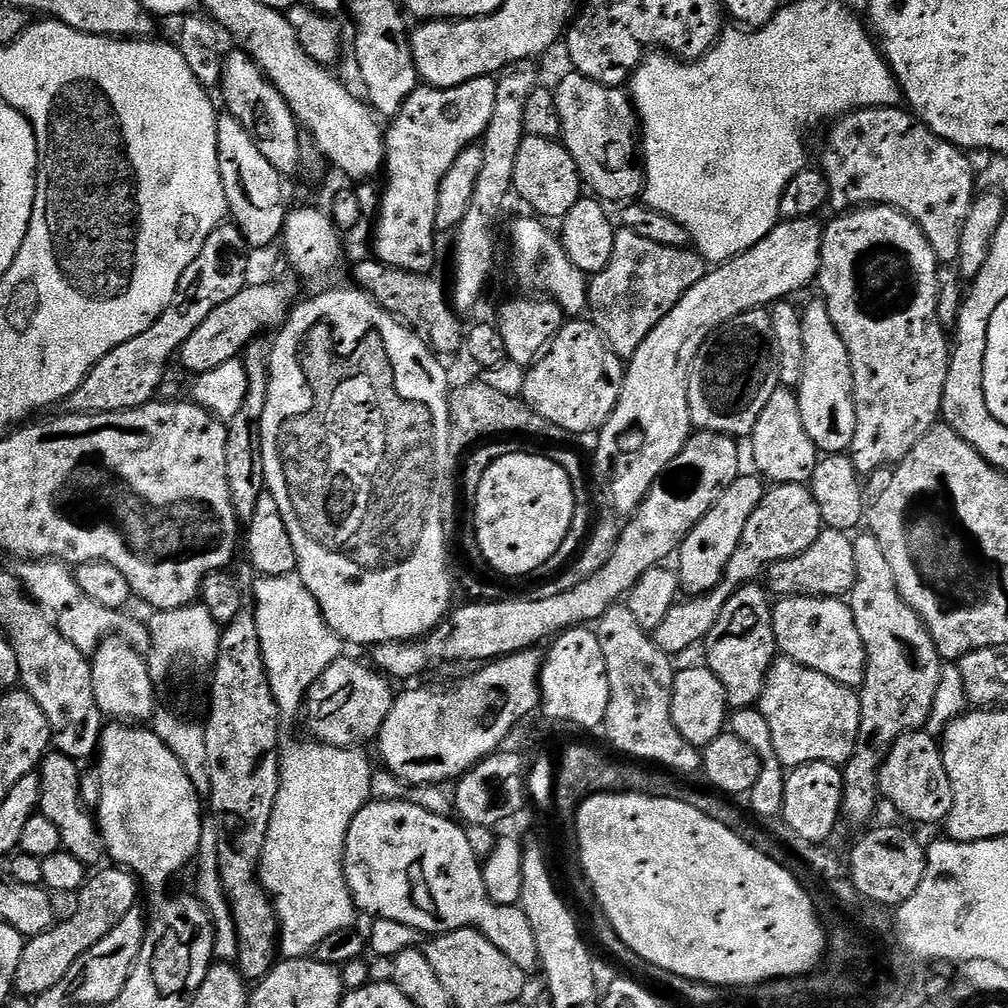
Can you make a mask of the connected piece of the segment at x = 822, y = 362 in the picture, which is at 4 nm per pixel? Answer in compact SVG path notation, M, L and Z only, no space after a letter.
M815 298L808 305L803 305L802 346L806 349L806 362L798 395L802 426L810 434L817 449L824 454L844 454L851 449L856 429L856 407L854 406L854 378L850 370L850 354L846 342L838 334L830 318L830 310L823 299Z

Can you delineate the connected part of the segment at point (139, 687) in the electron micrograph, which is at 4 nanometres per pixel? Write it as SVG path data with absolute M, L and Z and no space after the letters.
M110 634L99 644L90 659L91 681L95 683L95 700L101 713L126 722L147 721L158 701L154 688L156 682L149 673L145 657L122 636Z

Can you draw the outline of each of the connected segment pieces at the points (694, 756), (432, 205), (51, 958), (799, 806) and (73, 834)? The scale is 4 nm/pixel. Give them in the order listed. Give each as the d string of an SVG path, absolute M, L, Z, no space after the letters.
M624 602L611 604L606 614L594 622L594 631L606 658L606 674L610 682L610 702L602 725L602 732L608 735L609 742L633 761L647 762L672 774L699 773L701 749L678 734L670 710L674 686L673 657L656 645L655 639L638 624Z
M479 76L470 82L462 82L457 88L434 88L417 86L406 98L395 116L391 117L384 132L384 166L382 169L382 191L380 211L375 217L376 237L372 240L375 259L407 272L427 273L436 256L436 215L438 214L438 190L442 178L454 158L462 150L473 147L483 137L490 118L494 115L496 80L491 76Z
M107 867L101 872L93 871L85 880L84 887L75 893L76 909L73 910L69 920L64 920L61 924L60 921L53 923L52 927L42 934L25 939L22 958L18 958L18 970L14 970L14 988L21 997L35 998L46 994L46 990L58 986L58 982L62 982L62 978L70 971L70 966L78 962L78 958L82 958L82 954L86 954L90 946L102 942L102 938L106 938L106 934L110 934L110 930L114 930L114 926L118 926L118 922L122 922L122 918L126 918L126 914L130 914L130 910L137 907L139 900L136 899L139 898L140 892L142 893L137 876L129 872L127 868Z
M810 762L787 773L786 798L782 820L796 836L808 840L809 845L823 845L831 832L841 823L844 807L844 774L835 764Z
M52 750L45 755L38 765L40 781L39 815L50 818L54 826L58 826L58 834L62 834L63 851L74 854L85 866L92 866L104 852L104 841L100 839L98 821L80 800L80 775L82 768L77 761L66 754Z

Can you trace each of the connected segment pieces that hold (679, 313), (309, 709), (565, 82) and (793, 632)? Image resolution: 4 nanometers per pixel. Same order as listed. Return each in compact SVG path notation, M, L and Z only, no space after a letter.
M809 218L777 223L770 234L762 238L762 242L740 256L735 256L728 263L705 271L704 277L676 303L674 310L670 310L670 314L666 314L666 318L662 318L662 322L658 322L658 326L654 326L650 334L646 334L646 342L642 342L631 360L627 361L624 385L620 387L616 409L608 415L608 421L595 437L596 464L608 483L606 495L617 513L635 513L650 486L678 456L682 446L692 435L694 429L688 405L688 371L706 337L742 312L750 312L753 308L764 308L775 304L777 300L795 297L795 292L802 291L811 280L813 283L819 277L822 224L818 221L819 219Z
M348 654L326 666L310 686L302 709L303 719L308 719L311 739L339 748L364 746L367 740L375 741L392 709L393 681L383 672L376 671L371 663L351 660Z
M568 70L554 84L554 106L558 106L560 140L570 158L574 158L581 181L587 187L589 184L601 201L635 201L643 193L646 181L638 159L638 117L631 95L623 87L609 88Z
M781 596L772 604L772 625L776 647L787 659L810 670L818 670L818 674L826 674L826 678L847 688L859 689L864 683L866 650L862 646L862 634L858 634L858 626L854 626L854 614L847 599L835 596Z

